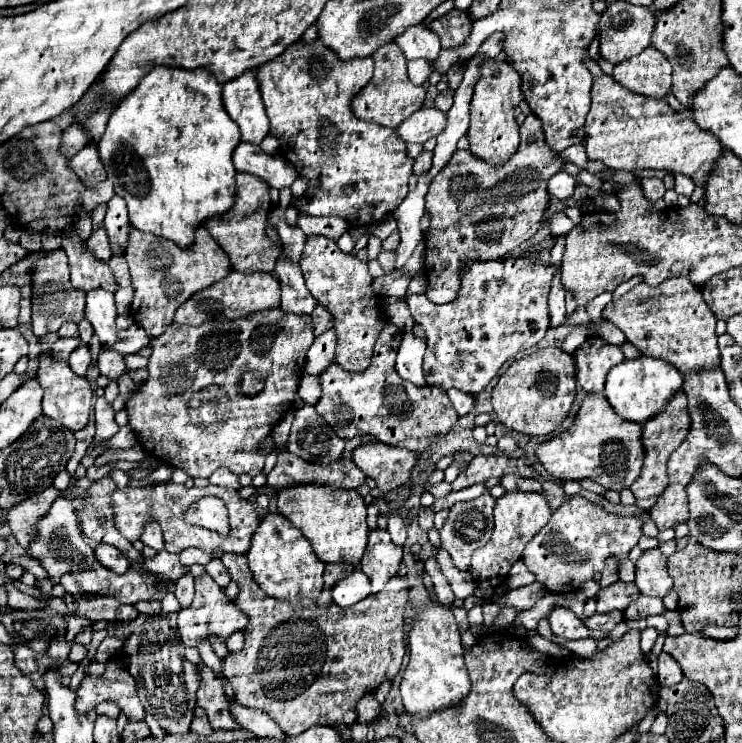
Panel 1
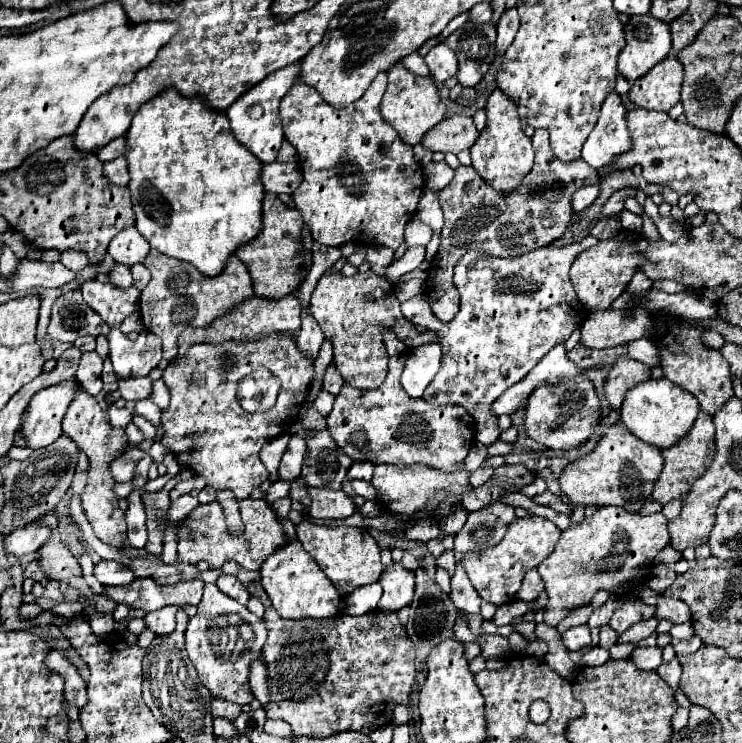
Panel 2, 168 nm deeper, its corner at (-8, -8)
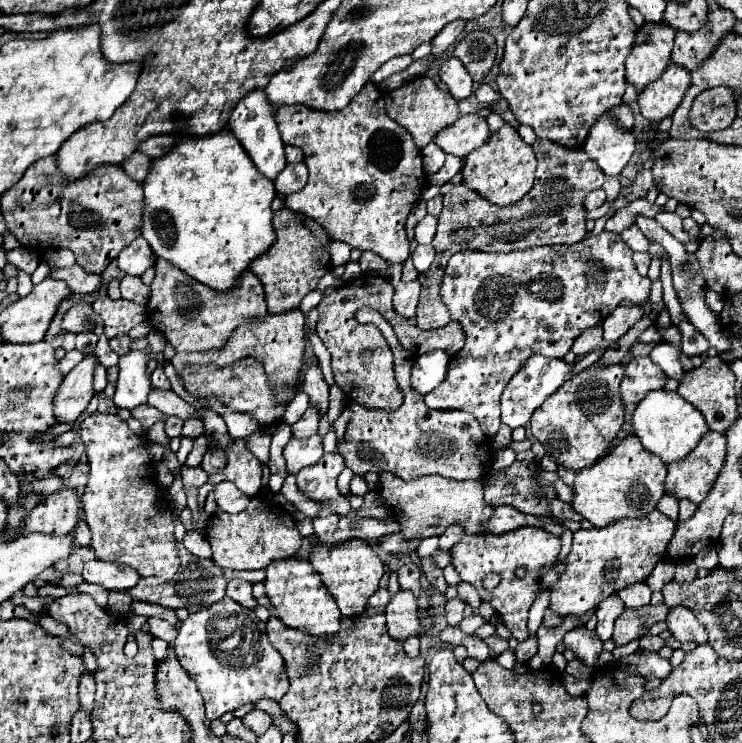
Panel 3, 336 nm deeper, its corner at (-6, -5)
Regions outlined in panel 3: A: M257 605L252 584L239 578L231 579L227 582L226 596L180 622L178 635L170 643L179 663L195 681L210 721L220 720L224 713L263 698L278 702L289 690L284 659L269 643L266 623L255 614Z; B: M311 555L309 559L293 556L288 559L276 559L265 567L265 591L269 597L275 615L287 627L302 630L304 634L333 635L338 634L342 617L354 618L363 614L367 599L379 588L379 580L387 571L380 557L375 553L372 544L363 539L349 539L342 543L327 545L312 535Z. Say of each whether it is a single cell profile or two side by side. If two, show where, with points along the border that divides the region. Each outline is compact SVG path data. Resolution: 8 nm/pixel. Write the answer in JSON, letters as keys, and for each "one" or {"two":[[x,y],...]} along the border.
{"A":{"two":[[225,596],[232,598],[248,609],[254,610]]},"B":{"two":[[308,559],[328,593],[334,599],[342,616]]}}

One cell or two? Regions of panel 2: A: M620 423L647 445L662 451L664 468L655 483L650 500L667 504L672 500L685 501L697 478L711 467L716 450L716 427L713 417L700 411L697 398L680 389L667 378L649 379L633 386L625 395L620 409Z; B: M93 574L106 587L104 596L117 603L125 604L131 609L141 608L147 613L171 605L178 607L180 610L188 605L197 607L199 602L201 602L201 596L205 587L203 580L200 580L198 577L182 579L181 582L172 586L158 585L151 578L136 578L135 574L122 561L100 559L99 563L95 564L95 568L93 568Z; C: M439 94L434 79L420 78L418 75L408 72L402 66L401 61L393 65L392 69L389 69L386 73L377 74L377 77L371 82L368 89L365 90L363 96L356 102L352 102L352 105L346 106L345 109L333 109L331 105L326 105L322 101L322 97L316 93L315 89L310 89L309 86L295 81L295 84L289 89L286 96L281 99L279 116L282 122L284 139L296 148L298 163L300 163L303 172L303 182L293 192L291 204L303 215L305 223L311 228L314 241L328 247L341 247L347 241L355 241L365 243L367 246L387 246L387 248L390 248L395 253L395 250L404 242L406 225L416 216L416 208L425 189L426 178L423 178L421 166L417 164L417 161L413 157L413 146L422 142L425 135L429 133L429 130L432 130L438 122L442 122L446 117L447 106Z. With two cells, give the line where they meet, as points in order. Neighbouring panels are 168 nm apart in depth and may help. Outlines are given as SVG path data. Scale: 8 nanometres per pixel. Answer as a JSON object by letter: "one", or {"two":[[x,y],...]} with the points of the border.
{"A":{"two":[[700,411],[687,435],[670,448],[662,451]]},"B":{"two":[[136,579],[133,579],[126,585],[106,587]]},"C":{"two":[[386,72],[387,84],[379,104],[379,111],[385,121],[412,147]]}}

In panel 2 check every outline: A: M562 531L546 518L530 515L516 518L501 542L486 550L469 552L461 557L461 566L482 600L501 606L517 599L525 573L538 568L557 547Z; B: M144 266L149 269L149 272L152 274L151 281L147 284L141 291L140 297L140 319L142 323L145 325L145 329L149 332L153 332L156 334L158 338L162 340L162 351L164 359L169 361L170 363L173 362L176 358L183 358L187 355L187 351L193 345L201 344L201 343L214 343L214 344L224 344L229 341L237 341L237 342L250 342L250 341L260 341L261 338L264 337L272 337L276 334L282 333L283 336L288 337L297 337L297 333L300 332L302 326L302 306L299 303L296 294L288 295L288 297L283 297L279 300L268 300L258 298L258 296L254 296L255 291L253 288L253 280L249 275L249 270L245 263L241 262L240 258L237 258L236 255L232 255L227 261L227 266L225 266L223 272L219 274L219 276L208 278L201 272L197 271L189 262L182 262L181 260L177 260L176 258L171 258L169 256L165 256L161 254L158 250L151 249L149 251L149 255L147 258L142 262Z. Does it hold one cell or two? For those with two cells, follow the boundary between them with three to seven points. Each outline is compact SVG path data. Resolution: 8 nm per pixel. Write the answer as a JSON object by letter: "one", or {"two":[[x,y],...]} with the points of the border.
{"A":"one","B":{"two":[[253,296],[206,327],[188,326],[177,339],[176,357]]}}

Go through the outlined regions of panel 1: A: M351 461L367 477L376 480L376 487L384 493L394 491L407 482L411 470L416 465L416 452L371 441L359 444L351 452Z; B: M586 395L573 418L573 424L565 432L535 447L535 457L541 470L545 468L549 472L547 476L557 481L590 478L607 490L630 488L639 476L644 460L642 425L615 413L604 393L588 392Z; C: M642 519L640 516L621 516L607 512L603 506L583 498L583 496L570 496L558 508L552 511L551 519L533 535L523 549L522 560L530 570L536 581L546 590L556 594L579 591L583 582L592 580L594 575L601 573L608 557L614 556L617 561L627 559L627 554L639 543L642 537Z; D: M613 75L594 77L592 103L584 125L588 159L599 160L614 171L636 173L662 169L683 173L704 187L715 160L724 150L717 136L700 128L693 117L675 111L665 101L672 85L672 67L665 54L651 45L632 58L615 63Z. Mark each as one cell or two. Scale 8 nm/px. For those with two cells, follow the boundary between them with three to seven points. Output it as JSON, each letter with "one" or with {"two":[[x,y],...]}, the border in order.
{"A":"one","B":"one","C":"one","D":{"two":[[612,76],[621,85],[636,93],[664,99]]}}

